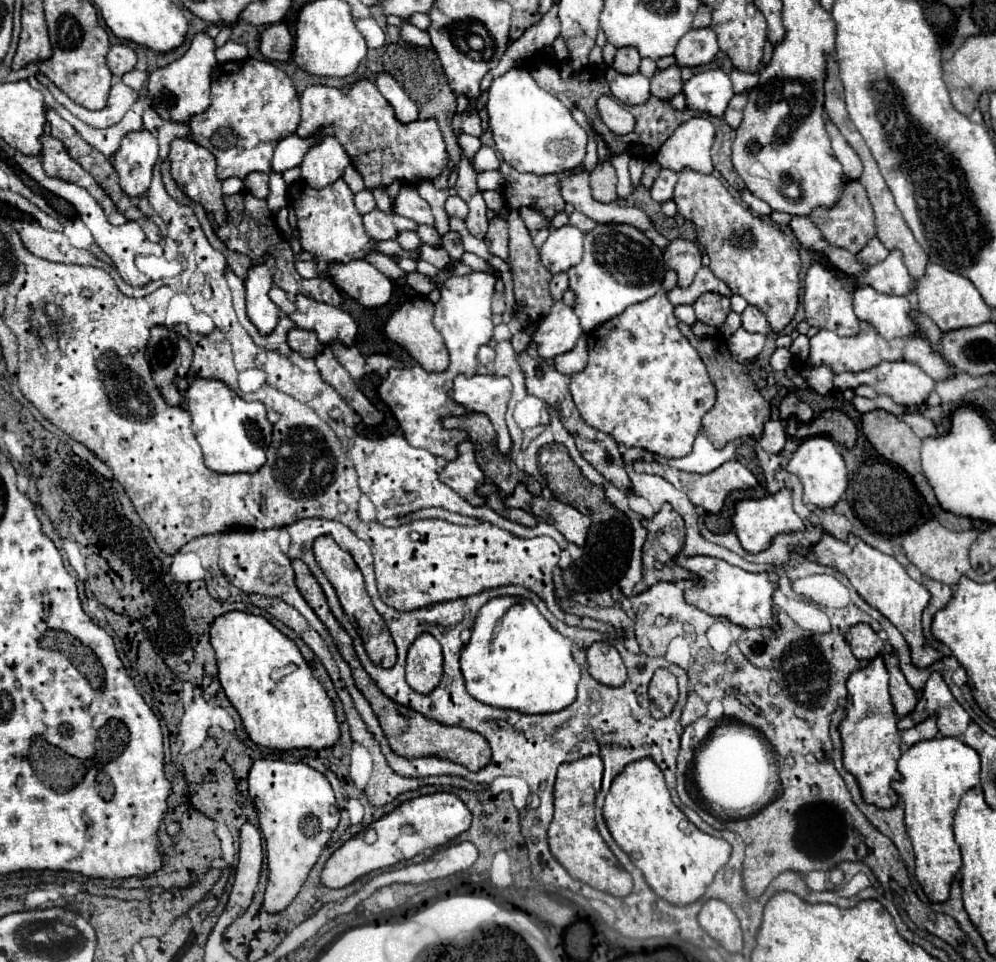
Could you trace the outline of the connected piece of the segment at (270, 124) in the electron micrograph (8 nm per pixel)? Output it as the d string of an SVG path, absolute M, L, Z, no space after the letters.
M266 60L218 64L212 72L212 102L206 112L190 118L192 140L208 148L218 162L218 178L246 178L250 172L270 172L274 148L280 138L294 134L301 109L292 80Z

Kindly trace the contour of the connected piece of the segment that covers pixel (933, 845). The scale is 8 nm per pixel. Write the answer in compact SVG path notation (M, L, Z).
M936 736L910 746L898 760L898 772L902 780L892 782L892 788L904 802L906 830L916 858L916 880L930 902L944 902L962 866L960 848L952 832L952 818L962 794L980 784L980 756L958 738Z

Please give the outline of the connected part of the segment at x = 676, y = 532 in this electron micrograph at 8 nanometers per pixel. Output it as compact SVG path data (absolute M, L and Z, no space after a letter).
M664 504L654 518L644 520L644 526L648 528L648 540L644 544L644 578L634 588L634 594L642 594L662 580L676 582L676 576L670 576L664 570L668 570L666 566L672 564L684 546L686 526L682 518L678 526L678 518L680 514L670 504Z

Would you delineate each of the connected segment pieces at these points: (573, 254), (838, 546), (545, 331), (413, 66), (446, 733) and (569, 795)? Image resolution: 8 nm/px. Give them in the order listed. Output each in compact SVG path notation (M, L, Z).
M562 226L550 230L548 240L540 248L540 258L542 264L552 272L564 272L576 266L582 260L582 242L584 242L584 232L578 230L576 226Z
M824 532L820 542L808 548L808 556L820 564L832 566L836 570L840 570L842 574L848 576L848 580L852 582L854 590L876 610L880 610L898 630L900 634L906 638L910 650L912 650L912 662L916 666L920 666L920 658L924 654L924 634L922 634L922 624L920 624L920 616L922 610L926 608L928 600L930 600L930 592L916 580L912 580L908 576L908 572L896 562L894 556L888 556L872 546L868 546L862 538L848 534L848 540L838 540L832 534Z
M554 302L550 314L544 316L542 324L534 332L532 342L542 358L556 358L558 354L572 350L580 334L584 332L574 310L562 302Z
M388 44L386 52L382 56L382 62L384 62L384 70L390 72L400 82L400 86L406 90L406 94L416 102L416 106L420 108L420 118L422 120L428 120L428 118L438 120L440 130L442 130L444 140L446 140L446 146L448 146L450 162L448 162L446 170L434 180L434 186L438 190L446 190L448 188L448 176L458 166L458 162L462 158L462 148L458 146L458 140L456 140L456 134L452 128L452 118L456 114L456 94L448 86L442 64L440 64L434 48L410 48L410 46L400 46L400 44Z
M324 612L320 614L322 622L326 624L326 628L330 630L330 636L334 638L342 658L350 664L352 668L352 676L354 676L354 682L358 686L358 690L364 694L364 698L372 704L378 720L380 720L380 726L392 746L392 750L404 758L418 758L418 756L430 756L430 754L436 754L436 756L442 756L442 758L448 758L452 762L458 762L462 766L466 766L468 770L476 772L480 768L484 768L488 762L490 762L490 746L488 746L488 740L474 732L474 730L468 730L468 728L460 728L460 726L446 726L446 724L440 724L432 718L426 718L422 716L420 712L408 708L408 706L402 706L394 700L390 700L374 682L372 678L366 674L366 670L362 668L356 652L354 652L354 646L352 646L352 638L348 636L348 632L336 622L336 618L330 614L330 612Z
M586 756L560 764L554 786L554 818L548 828L548 842L554 858L568 870L572 878L622 898L632 892L632 876L618 864L616 856L596 830L594 798L600 790L600 780L602 760L598 756Z

